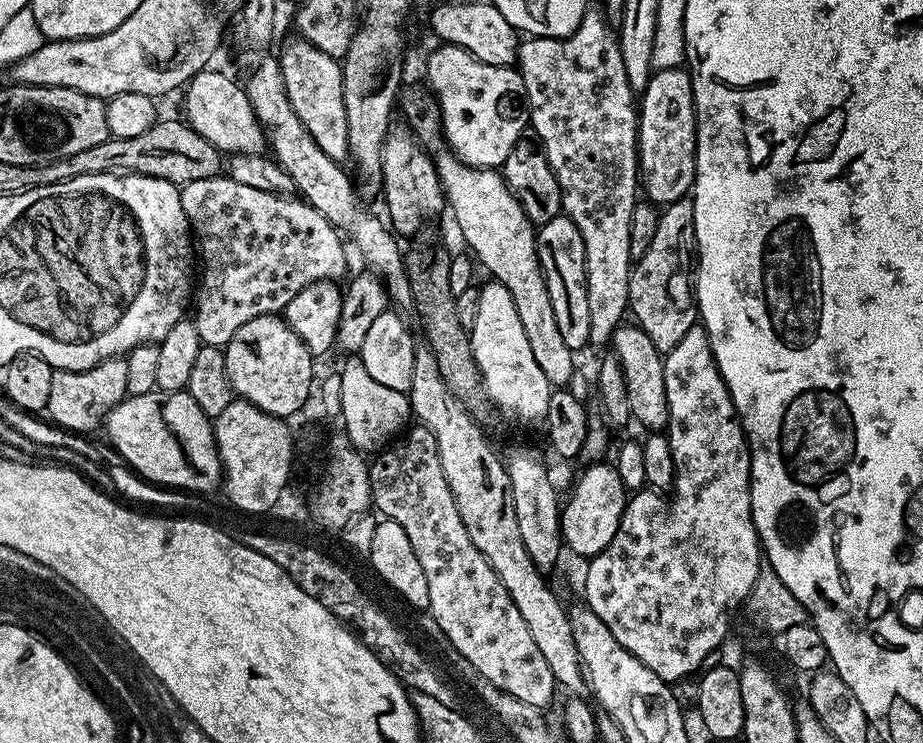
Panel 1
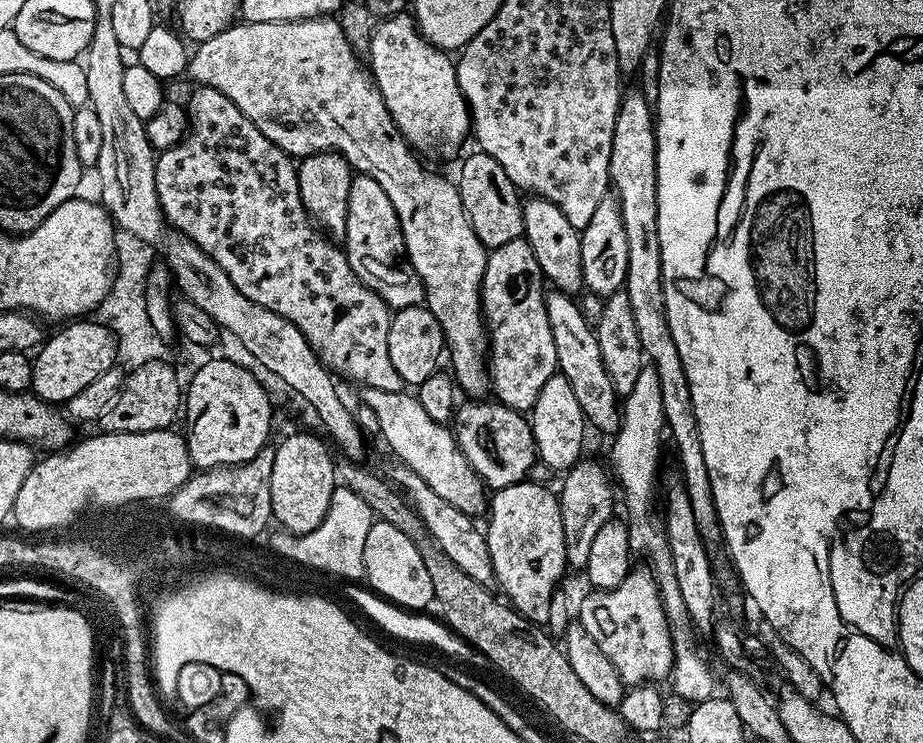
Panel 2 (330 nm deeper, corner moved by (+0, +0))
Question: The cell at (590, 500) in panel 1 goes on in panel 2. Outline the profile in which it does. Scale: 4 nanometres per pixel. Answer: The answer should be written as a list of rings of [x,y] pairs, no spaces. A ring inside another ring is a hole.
[[[525,478],[519,484],[511,484],[505,488],[497,488],[491,493],[492,517],[486,523],[488,549],[492,561],[496,564],[499,583],[509,592],[510,603],[520,615],[531,620],[537,626],[547,625],[550,604],[553,594],[561,587],[560,579],[564,576],[564,568],[569,567],[566,556],[566,534],[562,526],[562,510],[560,497],[552,492],[547,483],[533,483]]]

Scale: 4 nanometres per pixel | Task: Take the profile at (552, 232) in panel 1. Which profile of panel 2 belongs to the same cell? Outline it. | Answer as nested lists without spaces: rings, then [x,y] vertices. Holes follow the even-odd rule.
[[[527,240],[506,242],[506,246],[489,251],[480,287],[480,306],[490,337],[490,388],[494,396],[496,392],[499,403],[525,414],[531,413],[542,386],[558,372],[545,295],[546,281]]]

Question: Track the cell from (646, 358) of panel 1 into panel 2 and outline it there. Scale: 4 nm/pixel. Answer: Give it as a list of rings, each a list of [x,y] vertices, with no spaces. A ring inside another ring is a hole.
[[[533,195],[523,201],[524,206],[524,234],[523,239],[528,241],[530,250],[534,250],[534,258],[538,258],[538,266],[542,270],[545,281],[552,285],[559,292],[576,294],[584,288],[584,275],[582,274],[582,242],[580,232],[574,226],[570,226],[570,221],[554,202],[543,200],[541,196]]]

